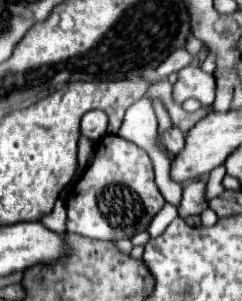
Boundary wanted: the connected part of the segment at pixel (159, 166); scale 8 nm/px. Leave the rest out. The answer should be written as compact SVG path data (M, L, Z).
M146 96L140 98L138 102L134 102L126 110L126 118L124 118L124 124L118 134L148 152L148 156L154 164L156 184L158 184L162 196L166 198L168 204L178 208L180 200L182 200L182 184L176 184L170 180L170 160L158 144L158 122L156 122L156 114L152 110L152 102L148 102Z

